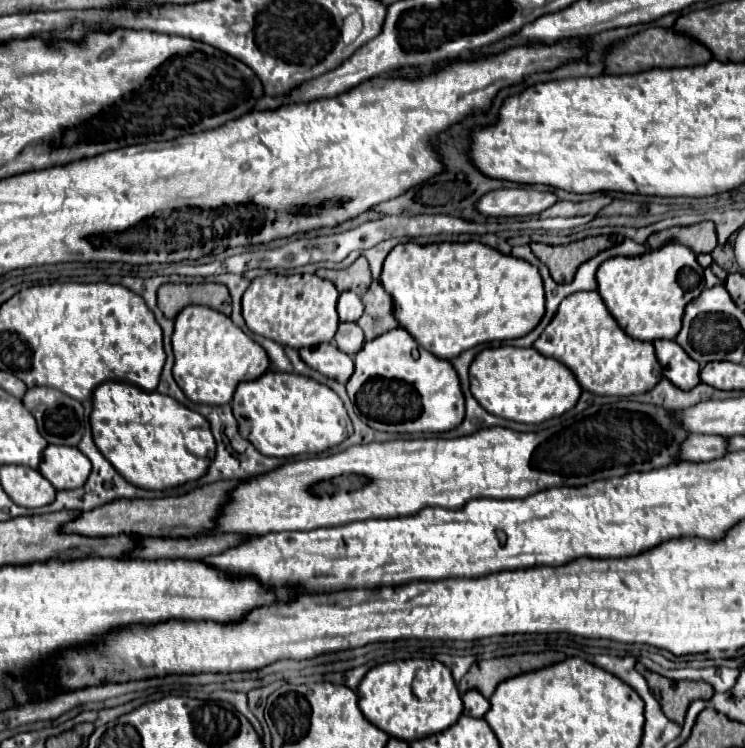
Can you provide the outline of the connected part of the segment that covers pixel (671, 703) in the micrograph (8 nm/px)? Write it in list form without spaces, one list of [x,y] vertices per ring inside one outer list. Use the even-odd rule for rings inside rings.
[[[650,670],[646,672],[646,680],[652,684],[654,694],[658,694],[656,698],[660,702],[664,714],[680,726],[684,724],[686,708],[694,700],[710,700],[714,696],[714,688],[708,682],[694,682],[694,684],[690,684],[690,680],[672,682]]]

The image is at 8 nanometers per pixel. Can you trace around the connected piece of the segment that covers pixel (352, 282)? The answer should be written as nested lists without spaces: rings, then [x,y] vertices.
[[[362,256],[354,264],[344,268],[344,270],[324,270],[324,268],[320,268],[316,274],[320,278],[324,278],[324,280],[330,280],[338,288],[338,292],[352,290],[358,296],[362,296],[368,290],[370,282],[372,282],[368,262]]]

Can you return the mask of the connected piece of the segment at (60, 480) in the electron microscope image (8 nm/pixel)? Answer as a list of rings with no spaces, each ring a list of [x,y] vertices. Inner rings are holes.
[[[48,444],[40,462],[40,474],[56,490],[70,490],[86,484],[90,460],[76,446]]]

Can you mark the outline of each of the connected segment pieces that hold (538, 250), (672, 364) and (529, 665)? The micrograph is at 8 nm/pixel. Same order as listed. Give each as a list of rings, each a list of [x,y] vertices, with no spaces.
[[[588,236],[584,240],[566,244],[566,246],[548,246],[548,244],[530,244],[534,256],[548,266],[552,278],[558,284],[568,284],[578,266],[592,256],[596,256],[600,250],[608,248],[606,236]]]
[[[654,340],[664,376],[678,388],[690,390],[700,382],[700,366],[674,340]]]
[[[548,650],[548,652],[540,652],[540,654],[514,654],[514,656],[474,662],[472,668],[468,670],[468,680],[464,676],[460,682],[460,688],[462,688],[462,692],[466,688],[478,690],[486,698],[490,698],[502,680],[508,680],[508,678],[528,672],[528,670],[544,668],[544,666],[560,662],[564,658],[566,658],[566,654]]]

